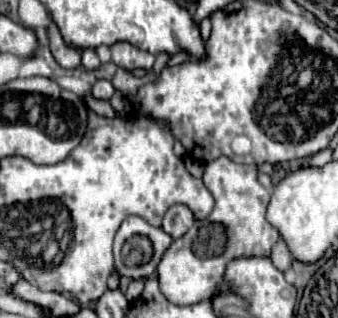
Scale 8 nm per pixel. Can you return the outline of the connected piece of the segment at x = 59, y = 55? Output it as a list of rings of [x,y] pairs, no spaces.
[[[49,24],[49,48],[61,68],[81,68],[81,52],[63,42],[55,24]]]

